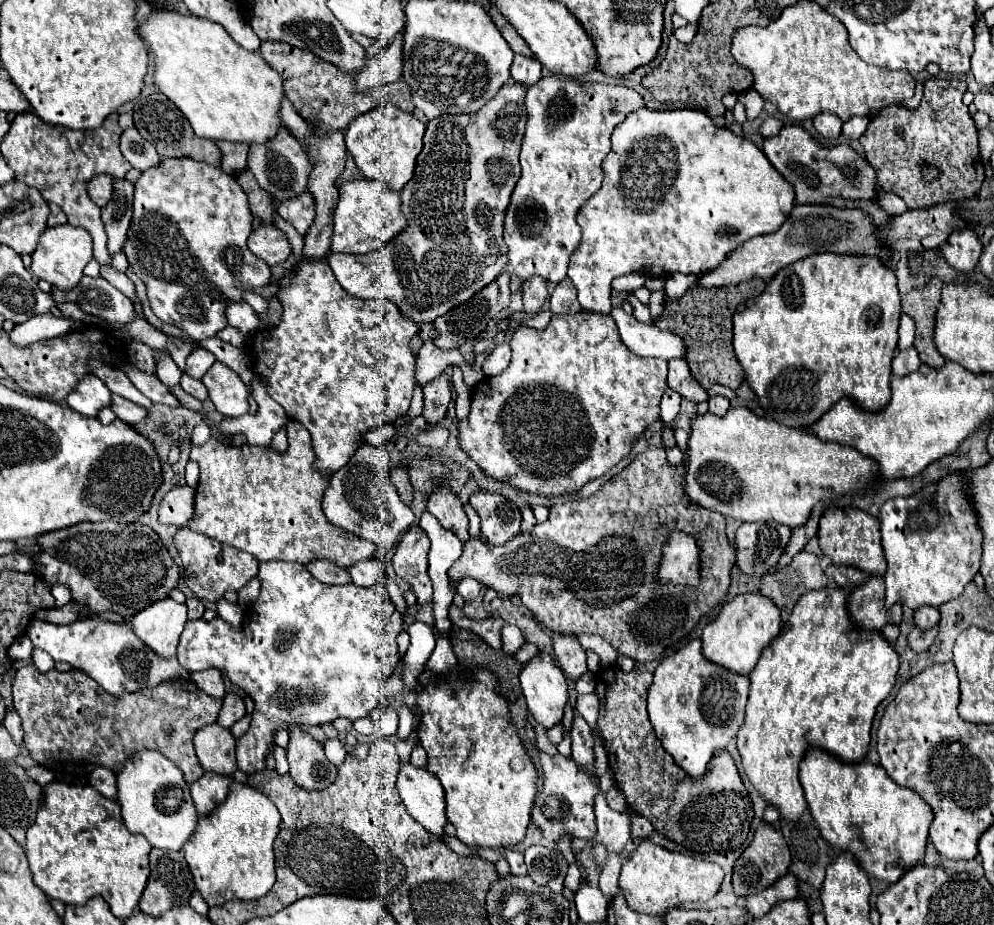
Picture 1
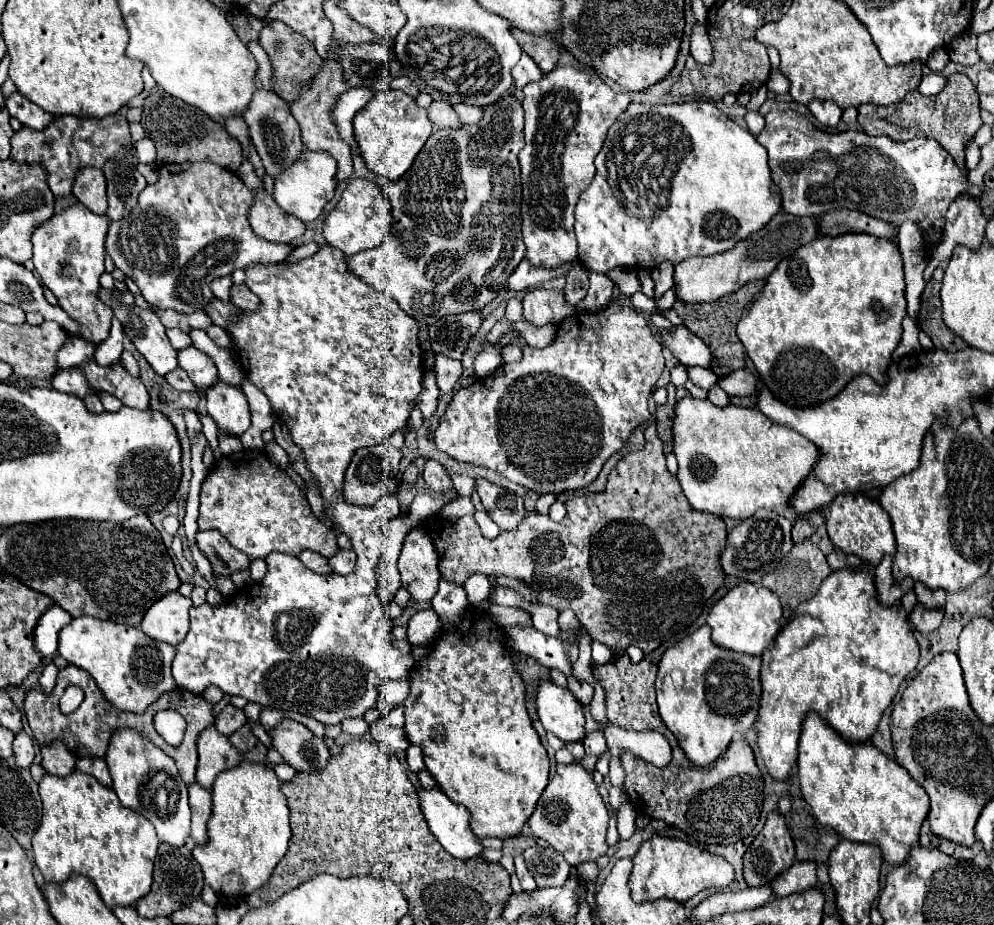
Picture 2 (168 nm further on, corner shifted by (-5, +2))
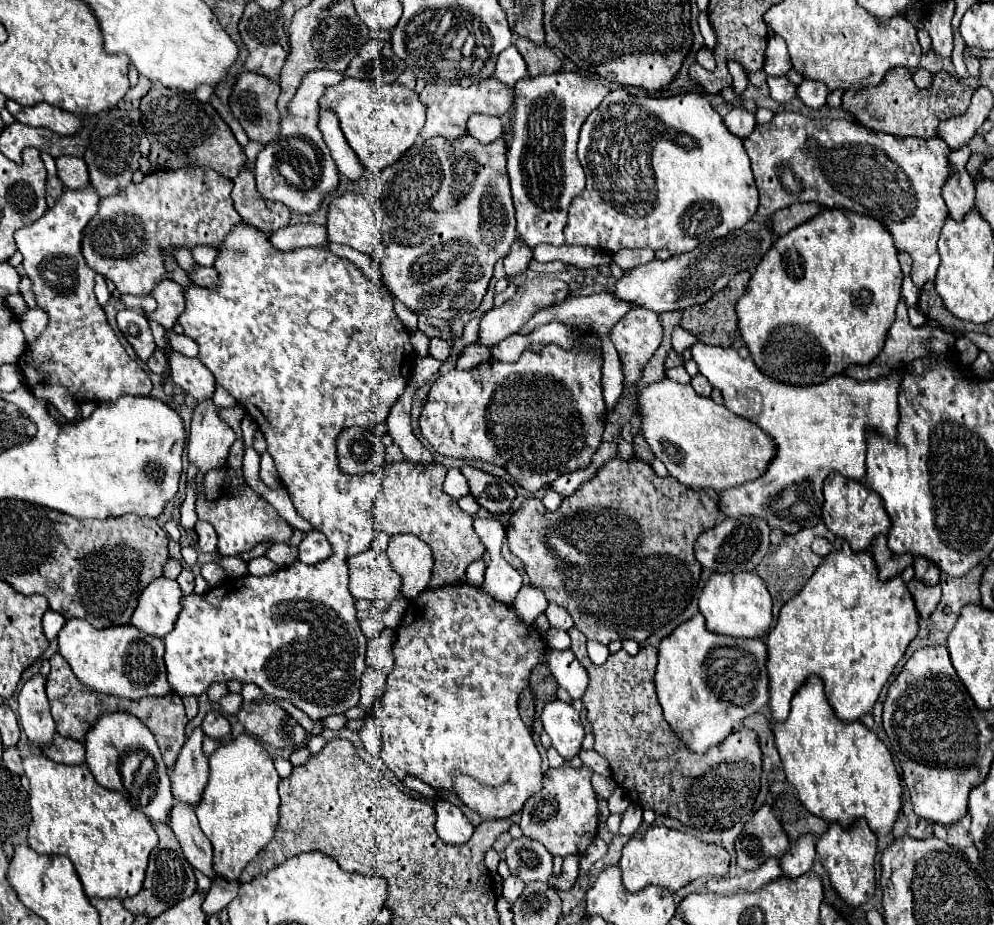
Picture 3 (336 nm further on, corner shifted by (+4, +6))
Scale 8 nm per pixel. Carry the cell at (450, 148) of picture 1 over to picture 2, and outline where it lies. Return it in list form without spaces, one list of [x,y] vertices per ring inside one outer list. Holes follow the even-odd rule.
[[[502,97],[486,107],[478,125],[464,125],[456,131],[434,131],[416,155],[412,167],[392,183],[392,235],[378,247],[348,257],[350,271],[374,289],[394,295],[410,317],[428,325],[446,315],[482,311],[490,305],[526,255],[522,241],[522,185],[518,163],[518,153],[524,147],[522,129],[522,103],[514,97]]]

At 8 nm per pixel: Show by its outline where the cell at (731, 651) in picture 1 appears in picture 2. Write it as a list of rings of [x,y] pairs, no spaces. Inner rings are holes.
[[[736,583],[710,611],[708,625],[712,627],[712,641],[724,649],[762,655],[762,651],[772,643],[776,633],[780,631],[782,607],[770,589],[756,583]]]

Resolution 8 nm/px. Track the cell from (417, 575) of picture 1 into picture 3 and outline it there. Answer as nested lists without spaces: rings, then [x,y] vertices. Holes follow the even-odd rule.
[[[393,535],[389,539],[387,557],[393,571],[401,577],[401,593],[405,599],[415,599],[429,589],[433,555],[431,549],[415,535]]]

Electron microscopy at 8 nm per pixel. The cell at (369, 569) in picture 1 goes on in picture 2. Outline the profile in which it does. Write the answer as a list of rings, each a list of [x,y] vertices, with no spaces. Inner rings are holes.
[[[340,549],[336,555],[332,555],[328,559],[328,565],[332,567],[332,571],[336,575],[348,575],[348,573],[352,573],[354,561],[356,561],[356,553],[352,549]]]

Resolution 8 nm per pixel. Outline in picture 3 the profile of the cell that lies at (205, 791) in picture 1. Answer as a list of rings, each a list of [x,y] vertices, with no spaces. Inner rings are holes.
[[[175,803],[173,811],[171,811],[171,819],[169,819],[169,827],[173,829],[175,837],[181,843],[183,855],[185,859],[199,869],[201,873],[205,873],[209,879],[215,877],[213,871],[213,851],[211,851],[211,843],[205,837],[205,833],[201,831],[199,823],[197,823],[197,815],[195,809],[191,807],[191,803]]]

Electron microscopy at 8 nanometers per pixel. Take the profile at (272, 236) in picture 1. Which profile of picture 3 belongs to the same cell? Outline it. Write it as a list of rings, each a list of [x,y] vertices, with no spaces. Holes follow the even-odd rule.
[[[247,165],[233,179],[231,197],[235,201],[235,211],[241,215],[241,219],[257,231],[271,235],[277,229],[289,225],[289,209],[283,203],[265,201],[259,195],[259,191],[255,189],[253,171]]]

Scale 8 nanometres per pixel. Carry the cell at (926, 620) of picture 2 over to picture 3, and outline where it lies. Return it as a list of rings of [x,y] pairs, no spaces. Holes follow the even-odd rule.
[[[913,579],[909,585],[907,585],[913,601],[915,601],[915,607],[917,607],[917,613],[921,619],[927,619],[935,609],[937,609],[937,603],[941,599],[941,589],[939,585],[935,587],[927,587],[925,583],[919,583],[917,579]]]

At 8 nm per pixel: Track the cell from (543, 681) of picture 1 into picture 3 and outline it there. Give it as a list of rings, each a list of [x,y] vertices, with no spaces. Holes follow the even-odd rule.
[[[559,699],[549,701],[541,711],[541,723],[545,733],[551,737],[553,747],[565,761],[579,753],[585,733],[579,719],[579,711],[573,705]]]

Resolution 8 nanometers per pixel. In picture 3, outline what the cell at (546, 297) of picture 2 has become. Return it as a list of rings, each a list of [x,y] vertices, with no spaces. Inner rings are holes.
[[[547,277],[525,279],[517,287],[517,293],[507,303],[503,303],[501,307],[493,307],[491,311],[487,311],[483,315],[481,329],[479,329],[479,343],[487,345],[487,347],[493,347],[495,343],[503,341],[505,337],[517,333],[537,311],[541,311],[545,307],[551,307],[551,305],[557,305],[557,303],[563,303],[567,299],[567,295],[569,295],[569,287],[561,279],[547,279]]]

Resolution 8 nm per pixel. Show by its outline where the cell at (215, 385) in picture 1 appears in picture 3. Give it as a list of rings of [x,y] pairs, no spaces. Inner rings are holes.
[[[205,399],[197,403],[191,419],[189,437],[189,461],[201,471],[225,465],[231,443],[235,441],[233,429],[219,417],[219,407]]]

